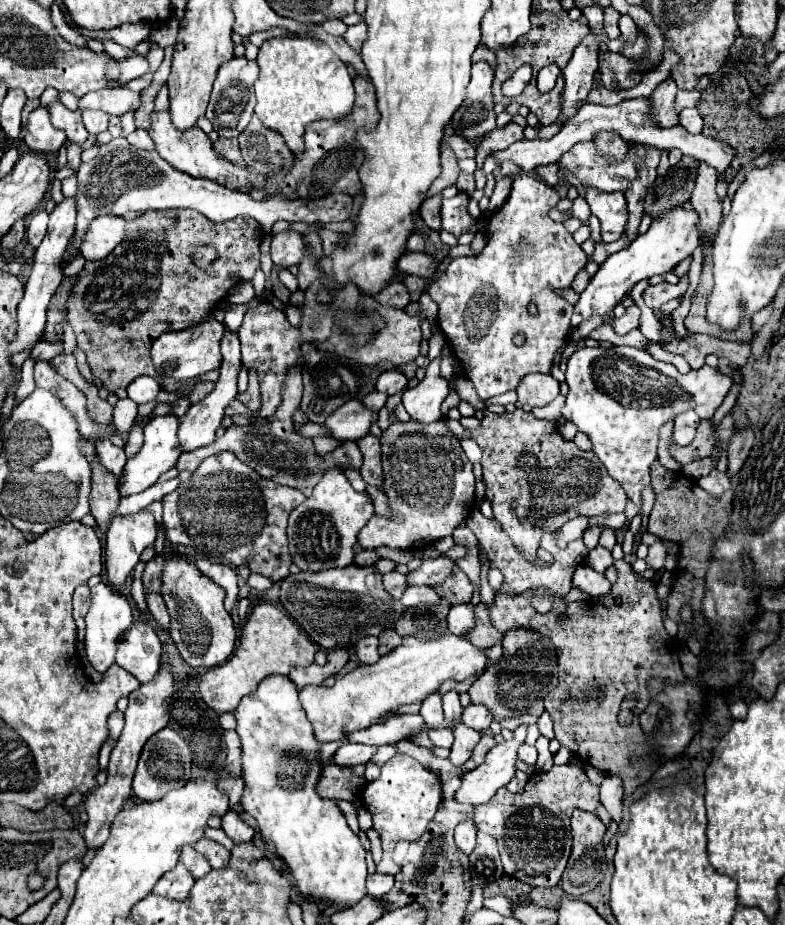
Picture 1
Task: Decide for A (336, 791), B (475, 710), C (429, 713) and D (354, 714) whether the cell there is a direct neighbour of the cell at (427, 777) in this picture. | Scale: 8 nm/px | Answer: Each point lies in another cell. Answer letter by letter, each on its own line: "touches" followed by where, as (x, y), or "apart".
A: touches (361, 790)
B: apart
C: apart
D: apart

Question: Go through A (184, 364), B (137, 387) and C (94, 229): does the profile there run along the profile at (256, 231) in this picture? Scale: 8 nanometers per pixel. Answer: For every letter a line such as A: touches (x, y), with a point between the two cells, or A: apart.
A: touches (165, 333)
B: touches (145, 375)
C: touches (114, 248)

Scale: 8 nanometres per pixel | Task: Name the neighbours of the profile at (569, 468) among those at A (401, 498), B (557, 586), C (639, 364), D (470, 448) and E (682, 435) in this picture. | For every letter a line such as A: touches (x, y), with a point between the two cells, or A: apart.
A: touches (455, 436)
B: touches (515, 545)
C: touches (610, 475)
D: touches (477, 444)
E: apart

